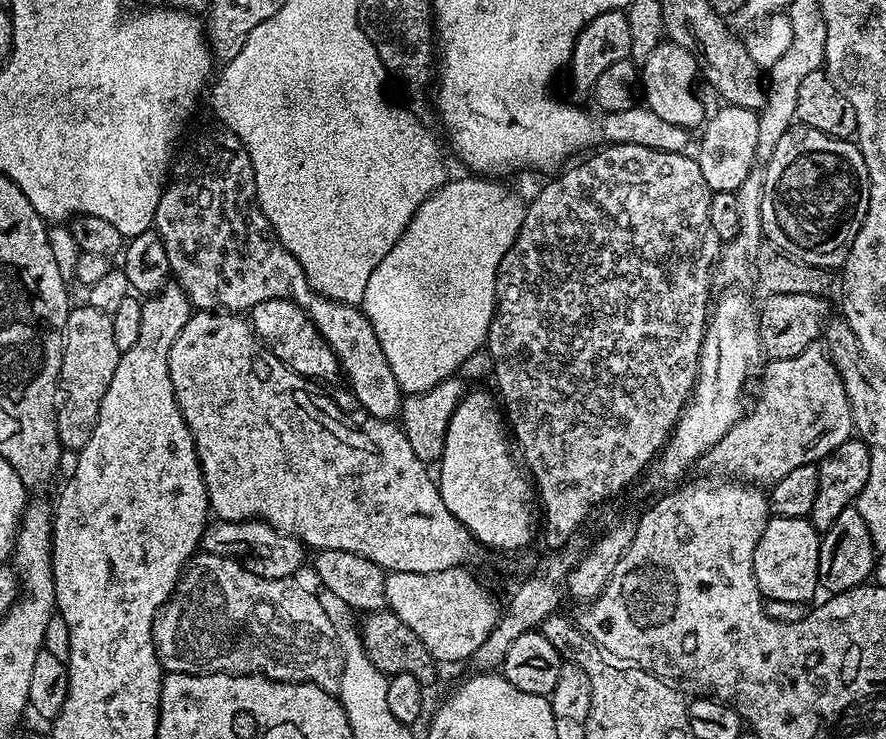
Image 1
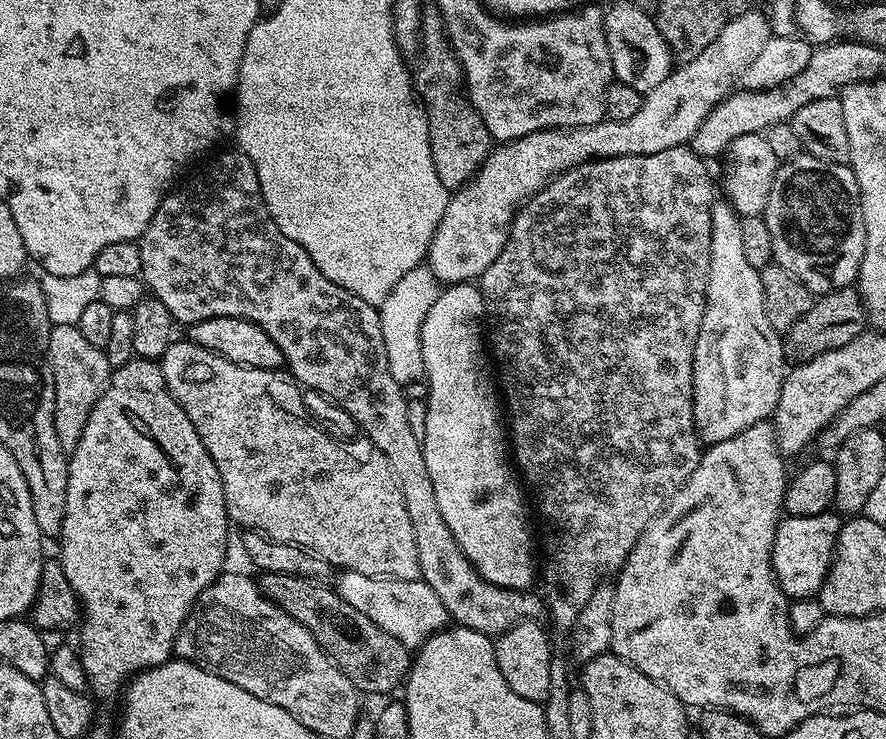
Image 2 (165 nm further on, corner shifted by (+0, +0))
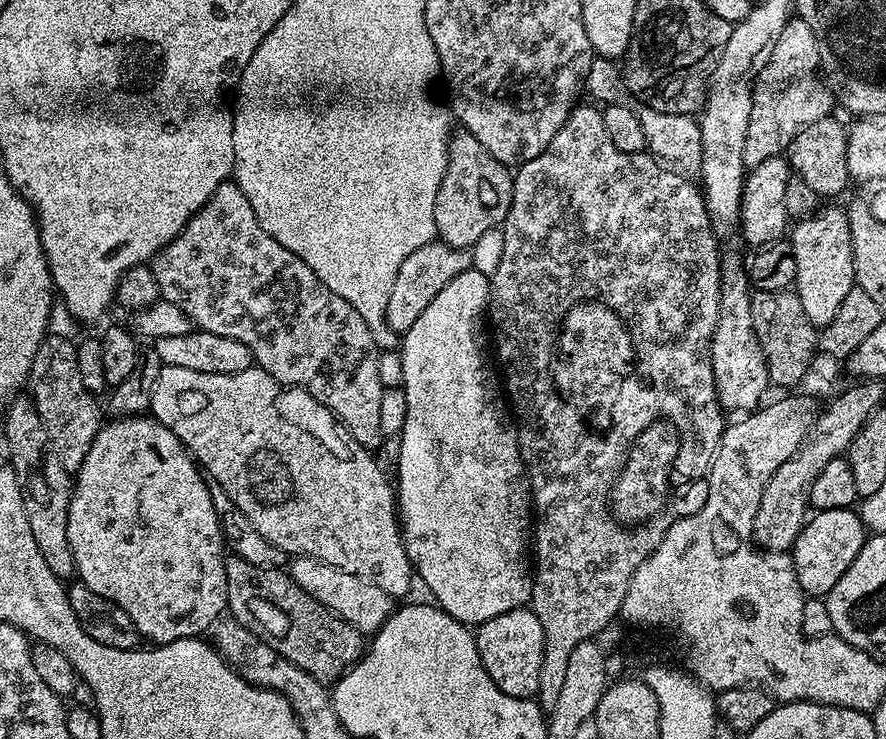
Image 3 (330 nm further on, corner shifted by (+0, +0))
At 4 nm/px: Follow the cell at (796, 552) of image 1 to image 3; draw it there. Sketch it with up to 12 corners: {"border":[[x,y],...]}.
{"border":[[859,511],[809,515],[790,549],[801,593],[827,597],[862,550]]}

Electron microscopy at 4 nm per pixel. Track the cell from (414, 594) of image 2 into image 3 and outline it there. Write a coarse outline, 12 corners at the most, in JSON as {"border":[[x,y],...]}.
{"border":[[296,556],[292,580],[359,632],[375,634],[393,597],[338,566]]}

